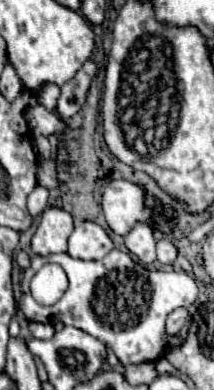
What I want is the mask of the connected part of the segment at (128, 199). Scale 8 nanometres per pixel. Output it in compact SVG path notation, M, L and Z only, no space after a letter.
M112 180L102 194L102 210L114 234L126 236L134 222L152 222L158 210L146 210L142 202L144 190L128 180Z

